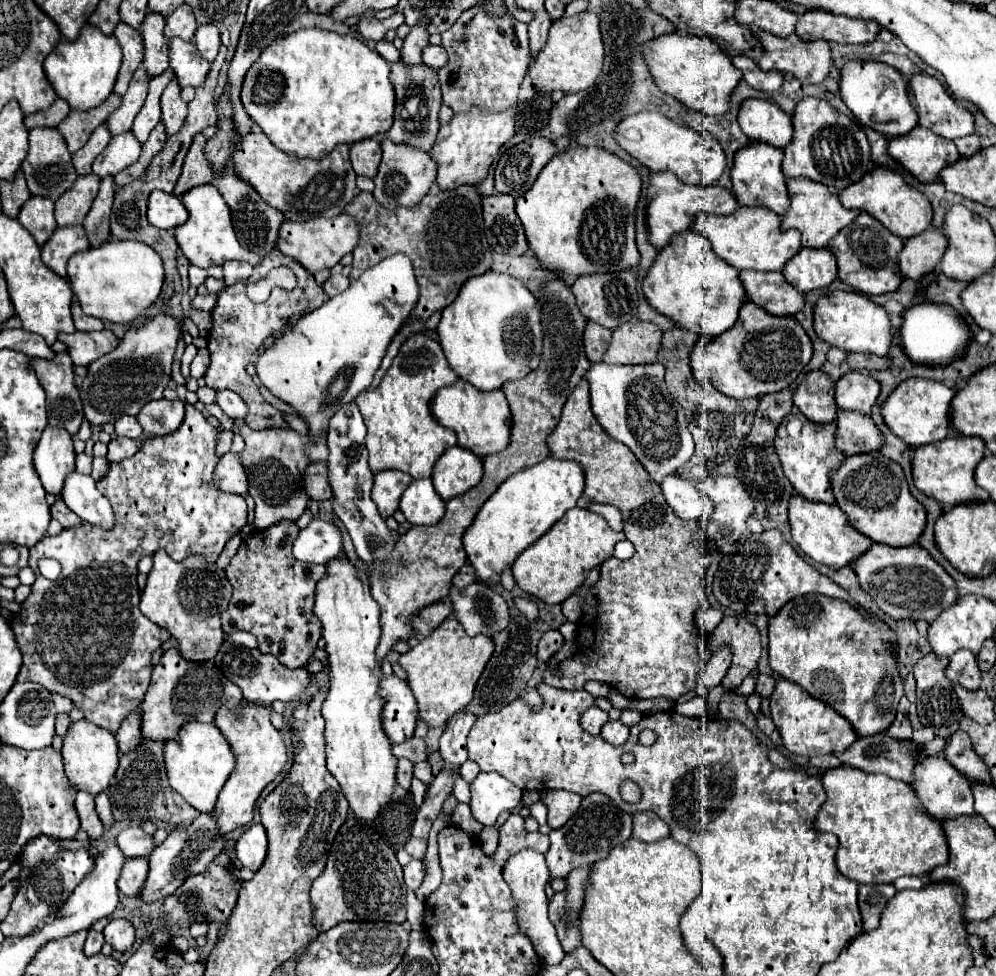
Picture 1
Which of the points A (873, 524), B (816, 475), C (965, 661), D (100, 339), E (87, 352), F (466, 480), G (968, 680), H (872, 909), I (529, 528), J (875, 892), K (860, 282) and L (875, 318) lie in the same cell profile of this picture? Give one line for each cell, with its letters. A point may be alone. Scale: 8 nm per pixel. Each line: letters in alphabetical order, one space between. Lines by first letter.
A
B
C G
D E
F
H J
I
K
L

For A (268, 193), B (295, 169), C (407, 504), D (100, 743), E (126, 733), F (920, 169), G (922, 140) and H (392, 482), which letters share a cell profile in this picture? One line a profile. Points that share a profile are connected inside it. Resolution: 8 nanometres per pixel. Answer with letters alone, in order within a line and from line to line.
A B
C
D
E
F G
H

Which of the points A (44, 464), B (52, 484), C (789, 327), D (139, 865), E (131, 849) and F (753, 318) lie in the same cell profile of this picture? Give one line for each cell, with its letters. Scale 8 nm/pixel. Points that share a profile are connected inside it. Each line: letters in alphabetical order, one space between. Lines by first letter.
A B
C F
D
E

